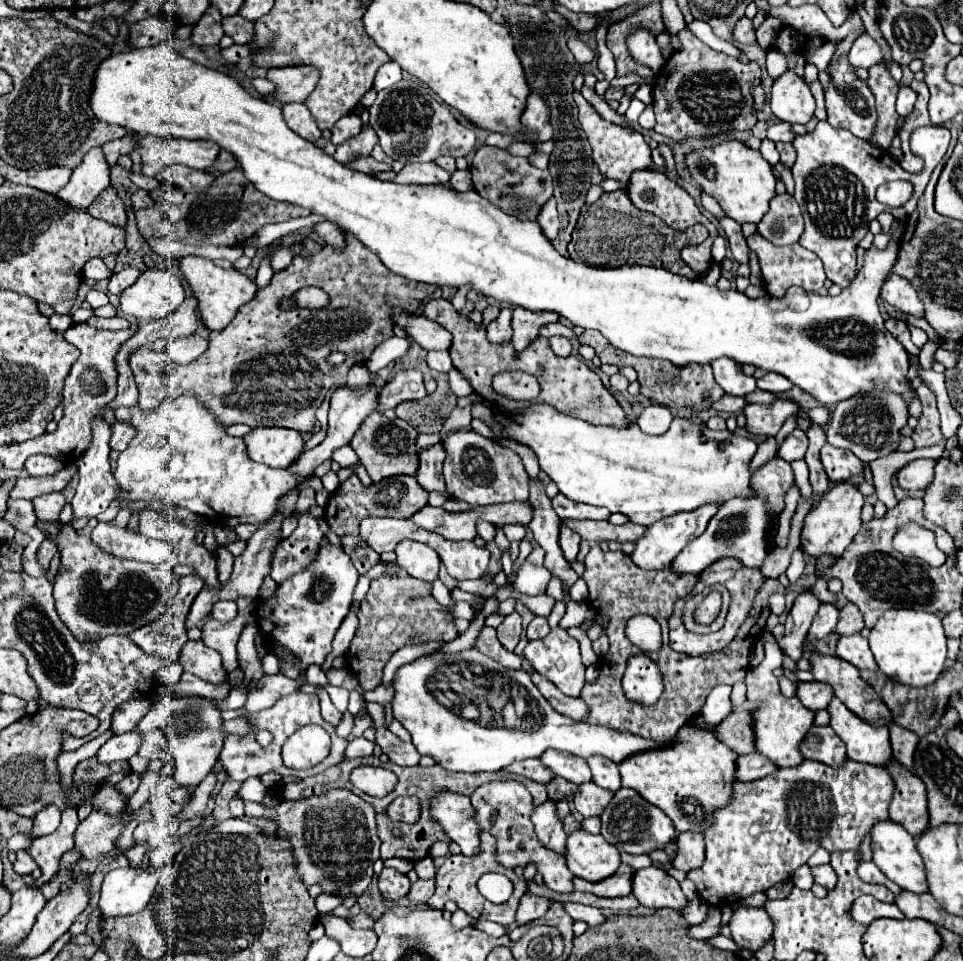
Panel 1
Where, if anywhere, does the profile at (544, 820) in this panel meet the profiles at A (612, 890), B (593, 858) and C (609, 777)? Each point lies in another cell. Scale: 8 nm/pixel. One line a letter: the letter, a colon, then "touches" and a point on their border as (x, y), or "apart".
A: apart
B: touches (564, 845)
C: apart

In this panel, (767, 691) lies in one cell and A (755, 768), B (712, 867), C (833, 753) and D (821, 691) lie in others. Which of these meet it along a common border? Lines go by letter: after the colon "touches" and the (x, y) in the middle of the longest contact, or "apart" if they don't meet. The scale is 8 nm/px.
A: touches (767, 757)
B: touches (792, 766)
C: touches (804, 739)
D: touches (804, 704)

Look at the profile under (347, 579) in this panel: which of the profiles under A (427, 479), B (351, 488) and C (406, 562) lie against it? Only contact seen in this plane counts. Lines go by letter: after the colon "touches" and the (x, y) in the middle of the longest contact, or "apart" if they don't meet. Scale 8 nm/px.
A: apart
B: touches (350, 559)
C: apart

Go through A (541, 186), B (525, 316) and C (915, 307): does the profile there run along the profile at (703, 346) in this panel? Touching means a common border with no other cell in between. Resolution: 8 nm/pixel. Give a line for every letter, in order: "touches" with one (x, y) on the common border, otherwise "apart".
A: touches (502, 208)
B: touches (536, 311)
C: touches (881, 286)

